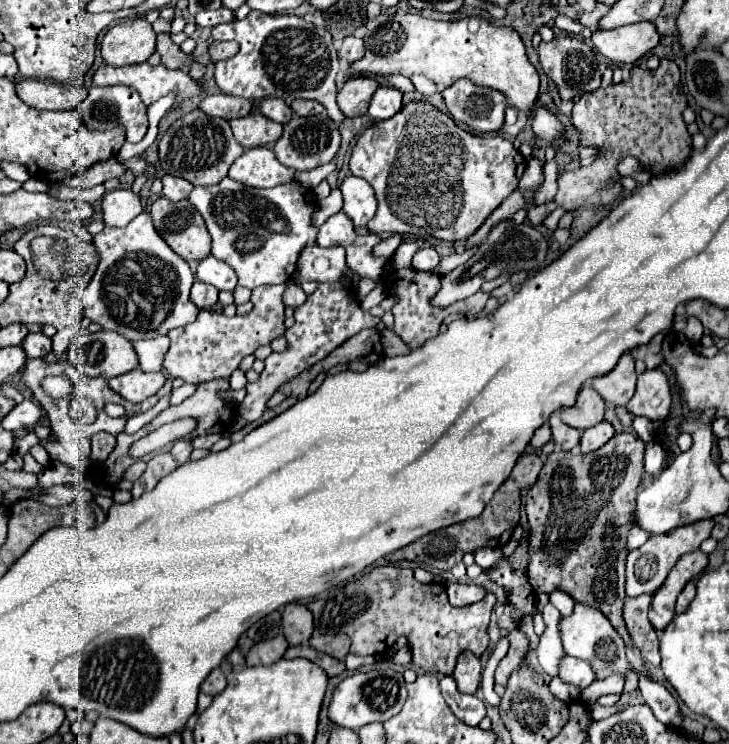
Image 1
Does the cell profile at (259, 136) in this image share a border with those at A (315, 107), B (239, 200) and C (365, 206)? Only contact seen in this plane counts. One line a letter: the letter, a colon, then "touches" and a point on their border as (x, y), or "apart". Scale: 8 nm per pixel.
A: apart
B: apart
C: apart

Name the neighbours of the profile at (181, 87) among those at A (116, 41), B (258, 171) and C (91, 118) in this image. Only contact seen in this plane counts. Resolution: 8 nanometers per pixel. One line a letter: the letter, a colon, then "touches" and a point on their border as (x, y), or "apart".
A: touches (125, 65)
B: apart
C: touches (125, 85)

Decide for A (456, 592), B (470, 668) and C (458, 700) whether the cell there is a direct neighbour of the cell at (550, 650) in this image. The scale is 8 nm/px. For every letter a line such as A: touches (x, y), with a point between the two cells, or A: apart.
A: apart
B: apart
C: apart

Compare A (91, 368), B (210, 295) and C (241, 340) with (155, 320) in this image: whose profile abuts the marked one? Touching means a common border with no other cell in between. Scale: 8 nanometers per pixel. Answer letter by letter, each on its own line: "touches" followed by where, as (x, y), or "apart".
A: touches (118, 333)
B: touches (191, 298)
C: touches (186, 323)

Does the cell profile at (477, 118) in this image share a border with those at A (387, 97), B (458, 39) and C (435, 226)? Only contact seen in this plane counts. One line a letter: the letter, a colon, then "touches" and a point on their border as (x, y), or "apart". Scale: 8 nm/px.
A: apart
B: touches (479, 85)
C: touches (453, 118)

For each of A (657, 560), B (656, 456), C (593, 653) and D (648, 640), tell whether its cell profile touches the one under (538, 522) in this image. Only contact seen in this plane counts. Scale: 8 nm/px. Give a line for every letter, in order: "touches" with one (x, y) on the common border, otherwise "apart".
A: touches (624, 575)
B: touches (643, 458)
C: touches (611, 625)
D: touches (629, 634)

